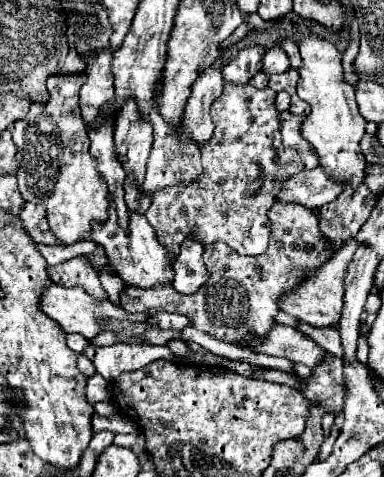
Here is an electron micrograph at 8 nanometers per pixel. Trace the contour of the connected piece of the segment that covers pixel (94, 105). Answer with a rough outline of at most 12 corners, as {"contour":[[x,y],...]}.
{"contour":[[111,51],[87,61],[81,87],[85,123],[99,119],[99,107],[113,101]]}

